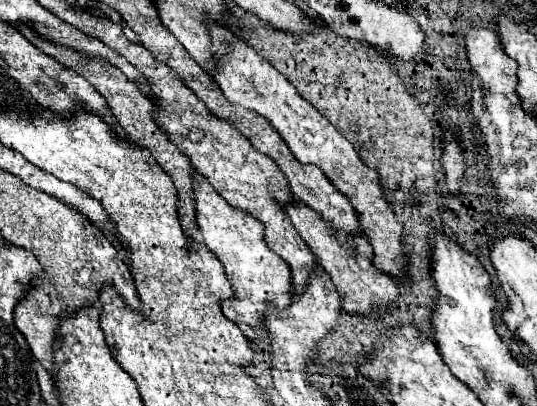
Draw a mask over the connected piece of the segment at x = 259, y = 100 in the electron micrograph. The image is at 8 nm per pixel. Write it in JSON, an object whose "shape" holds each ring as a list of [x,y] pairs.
{"shape":[[[206,19],[206,27],[212,37],[212,53],[218,59],[218,63],[212,69],[208,69],[208,75],[218,83],[224,97],[234,105],[250,109],[268,119],[300,163],[314,163],[322,169],[330,183],[350,199],[354,211],[358,213],[358,221],[370,245],[374,247],[372,259],[376,267],[388,275],[392,273],[394,277],[402,279],[406,267],[406,257],[402,257],[404,249],[400,239],[402,225],[398,223],[396,215],[390,211],[384,199],[378,173],[366,167],[354,151],[352,143],[344,139],[338,133],[338,129],[328,119],[324,119],[312,105],[308,105],[296,93],[294,85],[290,85],[290,81],[286,81],[286,77],[278,73],[266,59],[262,59],[250,45],[240,41],[232,31],[228,31],[224,25],[212,19]]]}

